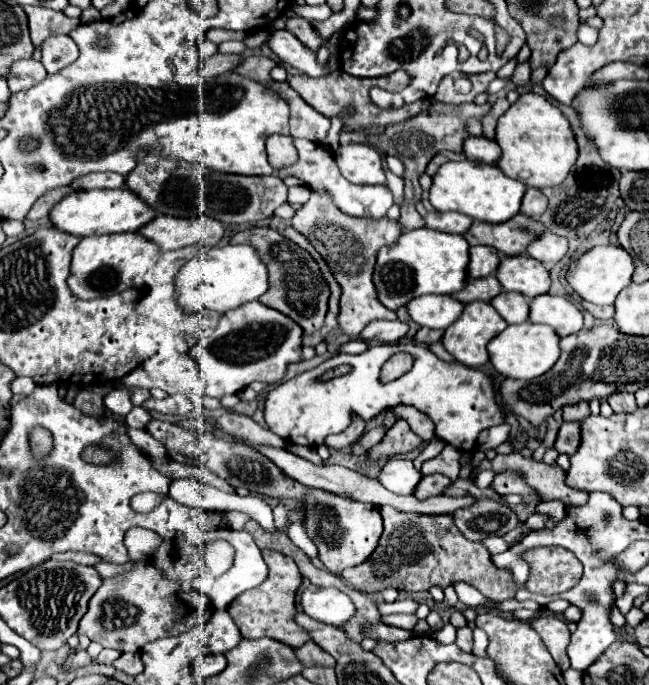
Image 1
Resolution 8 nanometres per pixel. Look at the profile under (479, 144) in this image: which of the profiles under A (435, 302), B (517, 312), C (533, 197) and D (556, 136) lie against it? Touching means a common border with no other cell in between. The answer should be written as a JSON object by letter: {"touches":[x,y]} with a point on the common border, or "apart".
{"A":"apart","B":"apart","C":"apart","D":{"touches":[499,149]}}

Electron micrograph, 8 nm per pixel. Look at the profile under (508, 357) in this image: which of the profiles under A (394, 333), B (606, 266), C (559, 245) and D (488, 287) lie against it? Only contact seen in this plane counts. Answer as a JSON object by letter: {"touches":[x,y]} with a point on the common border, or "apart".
{"A":"apart","B":"apart","C":"apart","D":"apart"}

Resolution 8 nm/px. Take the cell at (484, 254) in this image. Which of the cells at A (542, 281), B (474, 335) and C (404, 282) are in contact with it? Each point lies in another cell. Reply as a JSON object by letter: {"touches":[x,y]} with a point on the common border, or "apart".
{"A":{"touches":[499,264]},"B":"apart","C":{"touches":[468,262]}}

